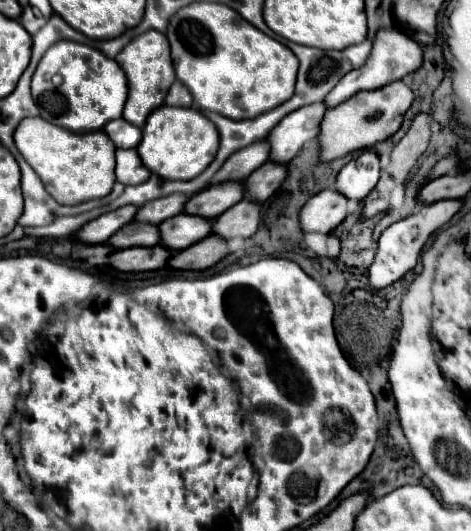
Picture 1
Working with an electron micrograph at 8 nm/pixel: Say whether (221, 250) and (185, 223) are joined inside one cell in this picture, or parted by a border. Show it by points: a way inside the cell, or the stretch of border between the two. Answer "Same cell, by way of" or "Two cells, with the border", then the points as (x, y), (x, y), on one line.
Two cells, with the border (174, 253), (190, 248), (193, 244), (197, 244), (197, 242), (204, 240), (213, 233)

